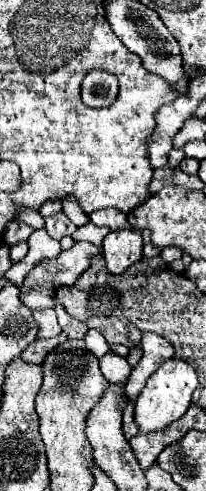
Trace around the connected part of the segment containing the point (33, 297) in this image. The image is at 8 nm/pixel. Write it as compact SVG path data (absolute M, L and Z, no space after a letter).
M74 243L68 251L62 251L56 259L40 261L24 279L20 287L20 301L34 309L46 309L54 305L54 289L58 285L74 285L78 275L82 275L90 257L98 255L100 247L92 243Z

